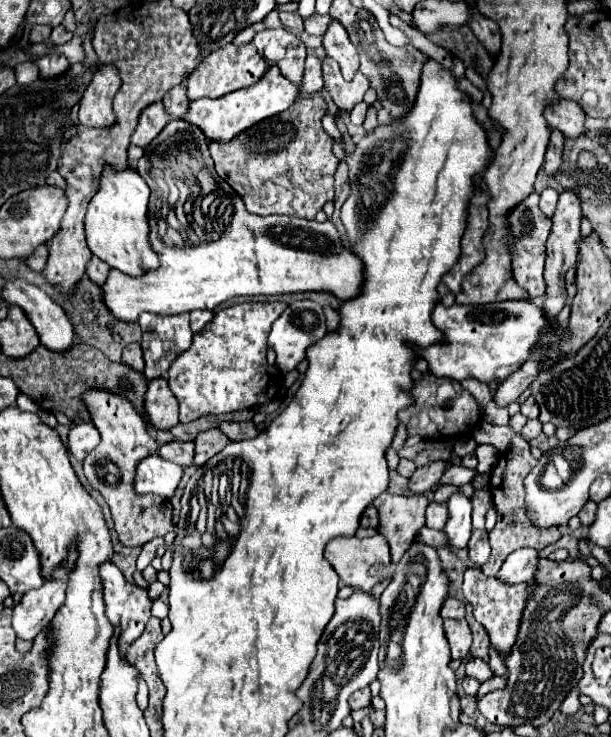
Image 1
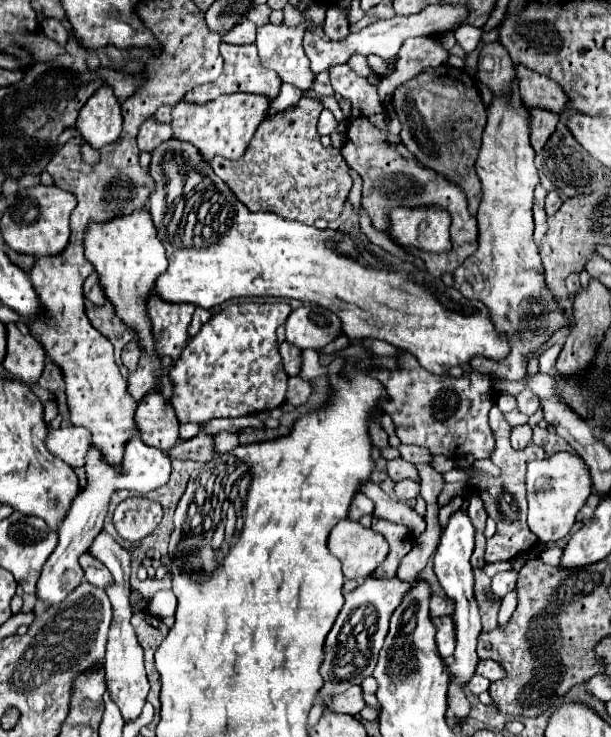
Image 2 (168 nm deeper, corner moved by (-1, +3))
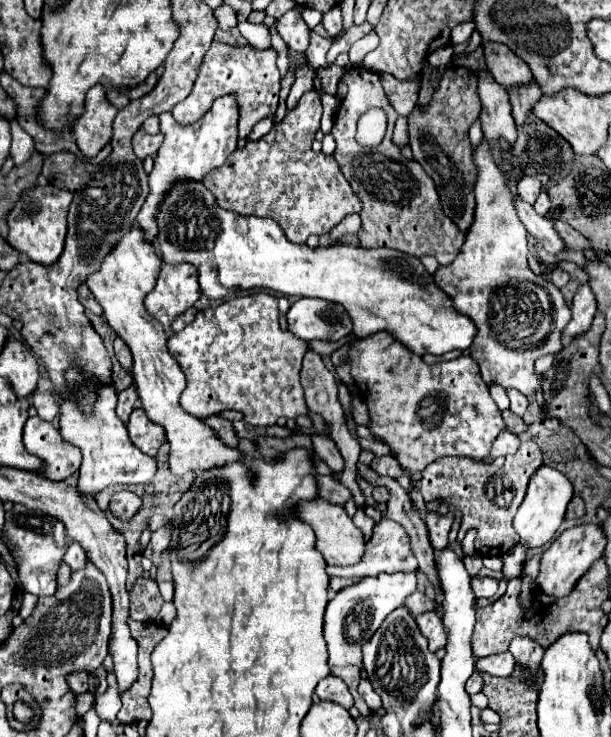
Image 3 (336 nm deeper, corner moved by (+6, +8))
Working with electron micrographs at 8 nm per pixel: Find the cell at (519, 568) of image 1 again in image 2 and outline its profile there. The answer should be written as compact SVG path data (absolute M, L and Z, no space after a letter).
M516 571L496 573L496 575L492 577L492 591L494 591L498 597L504 597L508 591L514 589L516 579L518 579L518 573L516 573Z

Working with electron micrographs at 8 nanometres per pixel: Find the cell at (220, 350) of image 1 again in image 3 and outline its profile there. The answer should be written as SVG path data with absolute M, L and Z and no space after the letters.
M255 292L249 296L227 300L215 308L199 310L191 324L187 324L181 332L169 336L167 348L187 376L187 386L179 402L185 412L201 420L223 410L239 410L245 414L247 424L271 426L281 416L295 418L307 412L303 390L299 384L299 370L303 354L307 352L307 342L299 340L293 334L283 334L283 330L279 328L277 296L273 294Z

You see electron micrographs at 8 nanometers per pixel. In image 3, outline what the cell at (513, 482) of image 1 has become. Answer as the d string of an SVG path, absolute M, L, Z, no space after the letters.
M533 440L523 442L513 456L505 458L505 464L501 468L487 466L483 462L465 456L447 456L443 460L435 460L435 464L429 464L423 470L423 480L419 490L425 502L443 498L453 508L457 506L463 512L459 540L465 536L469 528L477 528L479 530L475 540L477 552L483 556L503 556L513 546L519 544L519 536L515 536L515 528L513 528L513 516L519 504L523 502L531 474L541 464L543 464L543 456Z

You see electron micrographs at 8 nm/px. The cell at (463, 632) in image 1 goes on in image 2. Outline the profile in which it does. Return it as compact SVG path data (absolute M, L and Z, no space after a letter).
M432 617L432 623L436 625L436 645L440 655L446 659L454 653L454 621L450 617Z

